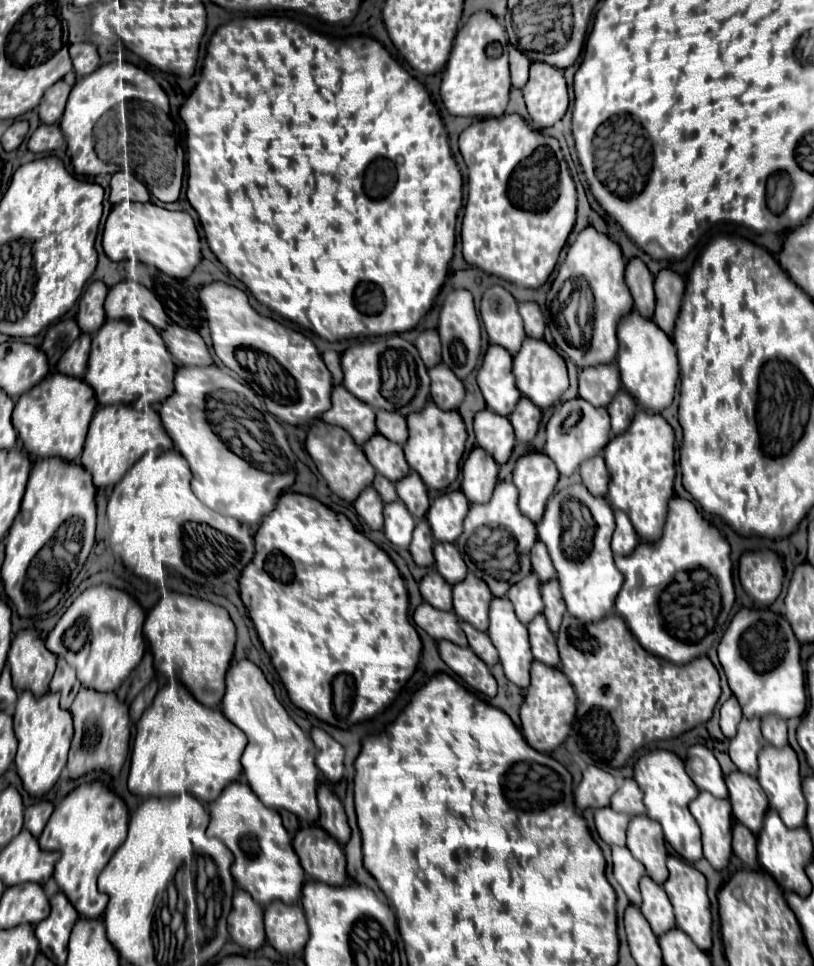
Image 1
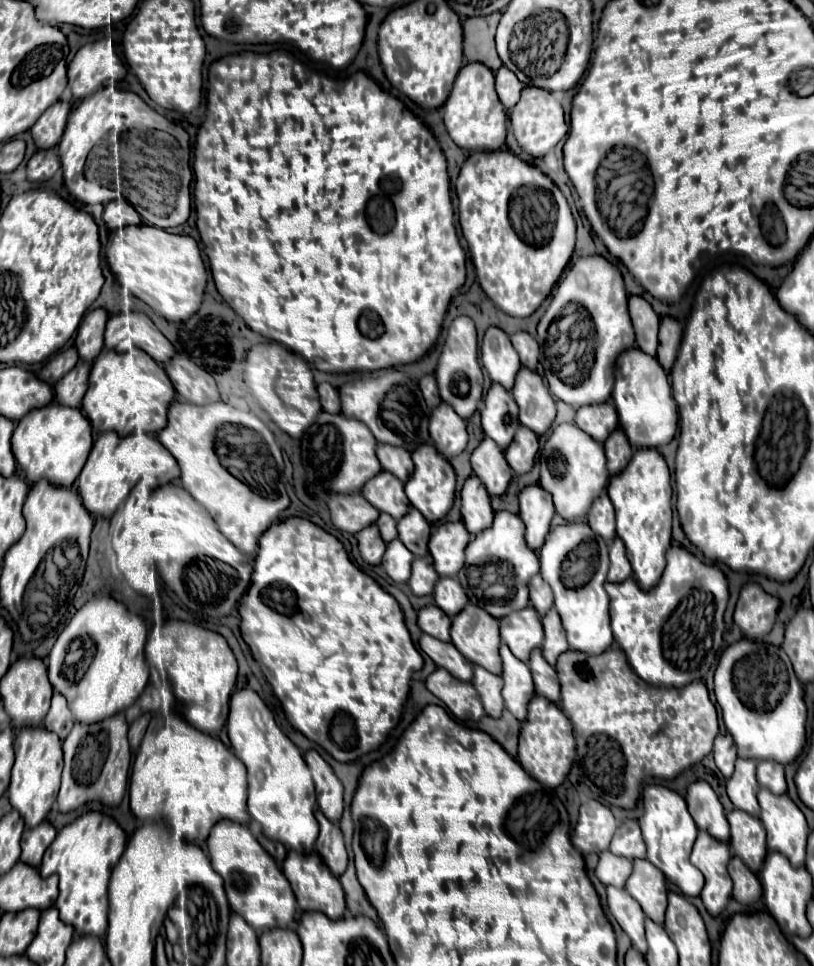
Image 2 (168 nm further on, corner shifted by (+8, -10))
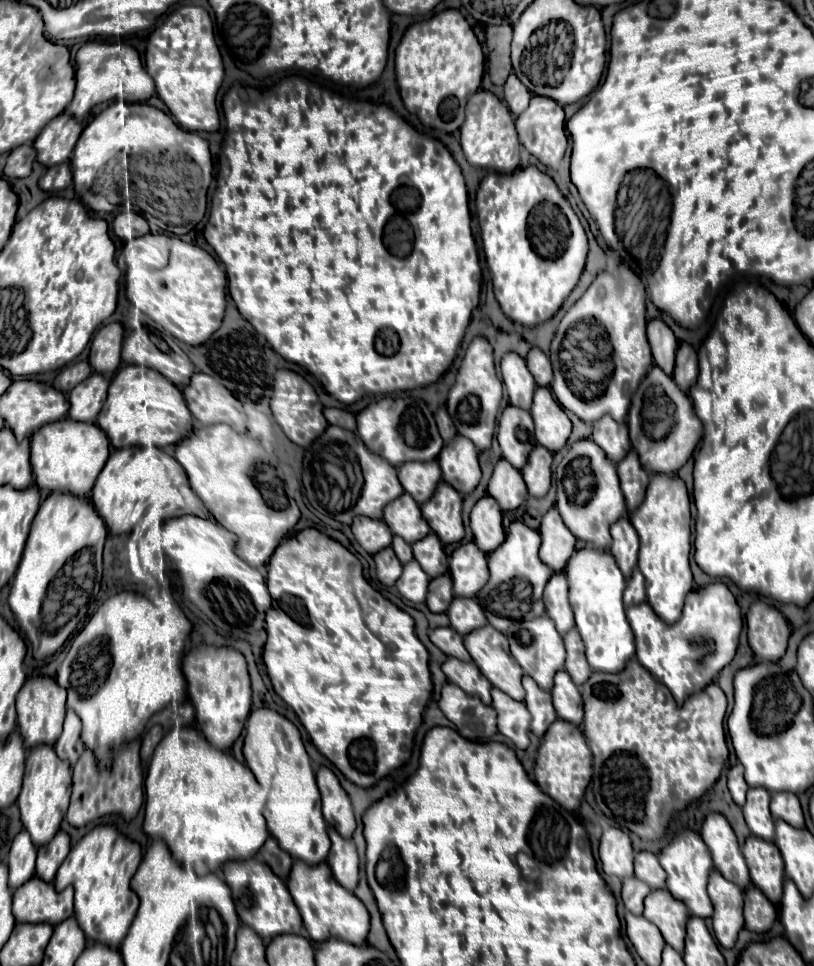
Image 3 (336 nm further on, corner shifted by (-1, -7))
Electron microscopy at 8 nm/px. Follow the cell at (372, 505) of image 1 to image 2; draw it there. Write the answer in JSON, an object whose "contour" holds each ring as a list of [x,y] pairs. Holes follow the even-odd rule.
{"contour":[[[367,527],[367,531],[361,531],[357,535],[357,541],[359,541],[359,551],[361,551],[363,561],[369,565],[379,565],[383,559],[383,553],[387,549],[387,545],[383,543],[383,539],[379,535],[379,529]]]}

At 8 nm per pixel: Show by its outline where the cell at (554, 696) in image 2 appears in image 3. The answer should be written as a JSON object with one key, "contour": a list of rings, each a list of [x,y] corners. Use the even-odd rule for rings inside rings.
{"contour":[[[566,670],[556,672],[556,680],[552,686],[552,702],[556,708],[556,714],[572,724],[582,722],[582,698],[578,686],[572,682]]]}

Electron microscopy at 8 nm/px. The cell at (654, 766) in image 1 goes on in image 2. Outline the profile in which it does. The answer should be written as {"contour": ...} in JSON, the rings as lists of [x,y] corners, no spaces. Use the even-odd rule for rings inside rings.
{"contour":[[[647,785],[643,791],[643,817],[639,825],[647,841],[647,859],[665,875],[669,883],[679,889],[681,895],[699,897],[705,881],[689,861],[693,843],[697,839],[697,827],[687,811],[685,799],[663,785]]]}

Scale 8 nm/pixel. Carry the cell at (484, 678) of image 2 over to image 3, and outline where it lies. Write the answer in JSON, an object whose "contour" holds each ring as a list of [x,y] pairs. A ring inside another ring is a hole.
{"contour":[[[492,688],[492,706],[498,712],[498,730],[510,738],[518,748],[528,746],[528,730],[530,730],[530,714],[524,702],[512,700],[504,696],[498,688]]]}

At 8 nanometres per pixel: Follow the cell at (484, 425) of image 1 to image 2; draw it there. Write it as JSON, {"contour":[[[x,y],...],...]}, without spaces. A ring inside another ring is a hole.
{"contour":[[[483,439],[479,447],[471,455],[473,473],[481,479],[487,493],[491,497],[503,495],[513,479],[513,471],[505,461],[505,453],[497,447],[497,443],[491,443],[491,439]]]}

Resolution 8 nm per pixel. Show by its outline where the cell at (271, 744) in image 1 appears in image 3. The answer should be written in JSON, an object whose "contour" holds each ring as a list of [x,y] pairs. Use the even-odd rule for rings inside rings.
{"contour":[[[254,708],[246,722],[244,758],[254,776],[260,782],[268,782],[268,800],[264,804],[268,832],[292,858],[300,858],[306,864],[320,864],[330,850],[328,824],[320,812],[316,774],[298,728],[276,710]]]}

